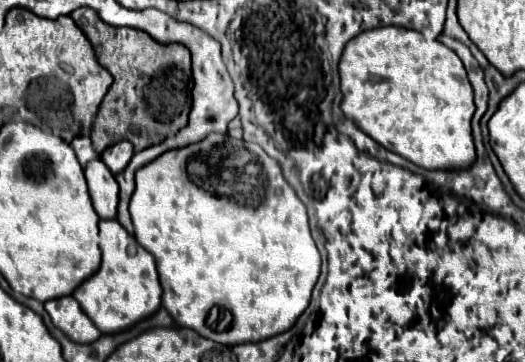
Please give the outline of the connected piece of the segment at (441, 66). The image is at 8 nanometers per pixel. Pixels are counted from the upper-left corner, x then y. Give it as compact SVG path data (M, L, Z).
M386 26L362 32L352 38L338 64L342 112L352 118L360 130L380 142L386 150L392 150L406 160L426 170L448 170L448 166L468 166L476 158L470 120L476 110L474 92L466 78L462 60L454 50L440 42L428 42L416 30Z

